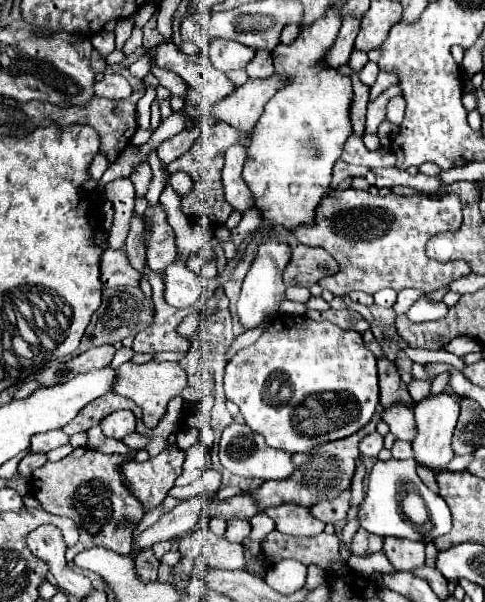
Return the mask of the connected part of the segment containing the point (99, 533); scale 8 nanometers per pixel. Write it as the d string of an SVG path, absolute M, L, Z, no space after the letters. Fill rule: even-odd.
M87 447L73 449L67 457L57 463L45 463L41 469L33 471L31 491L39 501L41 509L51 515L63 515L77 523L79 541L73 547L67 547L67 561L85 549L105 547L121 555L131 553L131 533L143 519L141 503L129 495L129 489L121 483L119 467L134 459L137 450L130 454L113 453L105 455ZM121 521L127 521L125 527L119 527Z

